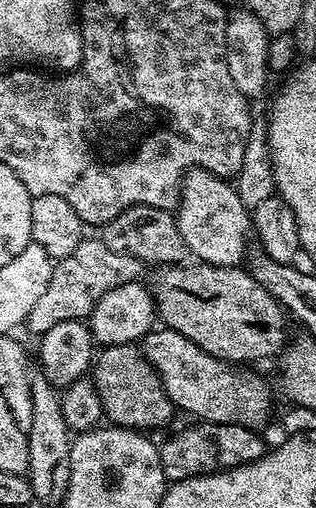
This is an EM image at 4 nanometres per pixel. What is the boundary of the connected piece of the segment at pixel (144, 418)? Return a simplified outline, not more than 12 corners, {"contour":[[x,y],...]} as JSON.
{"contour":[[137,344],[99,348],[92,384],[111,426],[176,416]]}

